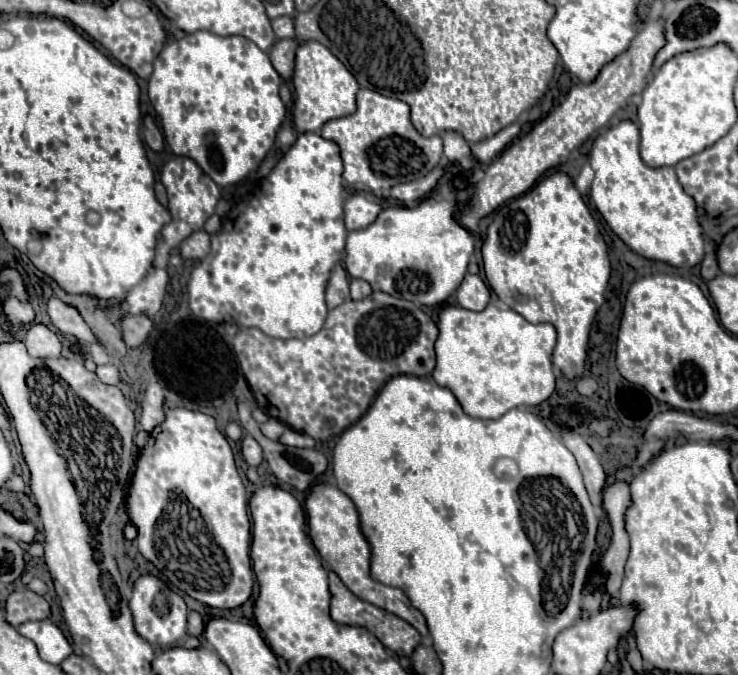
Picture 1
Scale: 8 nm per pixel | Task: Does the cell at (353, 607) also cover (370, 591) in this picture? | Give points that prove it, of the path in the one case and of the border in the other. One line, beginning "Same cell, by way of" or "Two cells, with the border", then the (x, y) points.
Two cells, with the border (334, 571), (352, 594), (366, 602), (370, 602), (374, 606), (378, 606), (378, 608), (383, 608), (392, 614), (396, 614), (400, 618)

